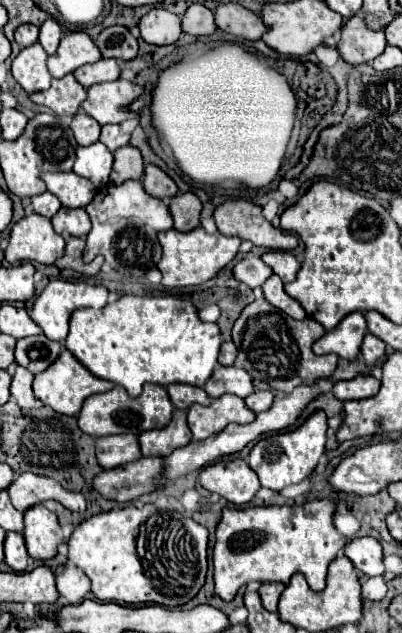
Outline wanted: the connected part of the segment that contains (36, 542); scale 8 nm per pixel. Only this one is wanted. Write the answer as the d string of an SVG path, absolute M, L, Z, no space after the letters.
M44 504L32 506L32 510L24 512L22 536L32 558L46 560L56 556L56 546L62 540L62 530L56 514Z

